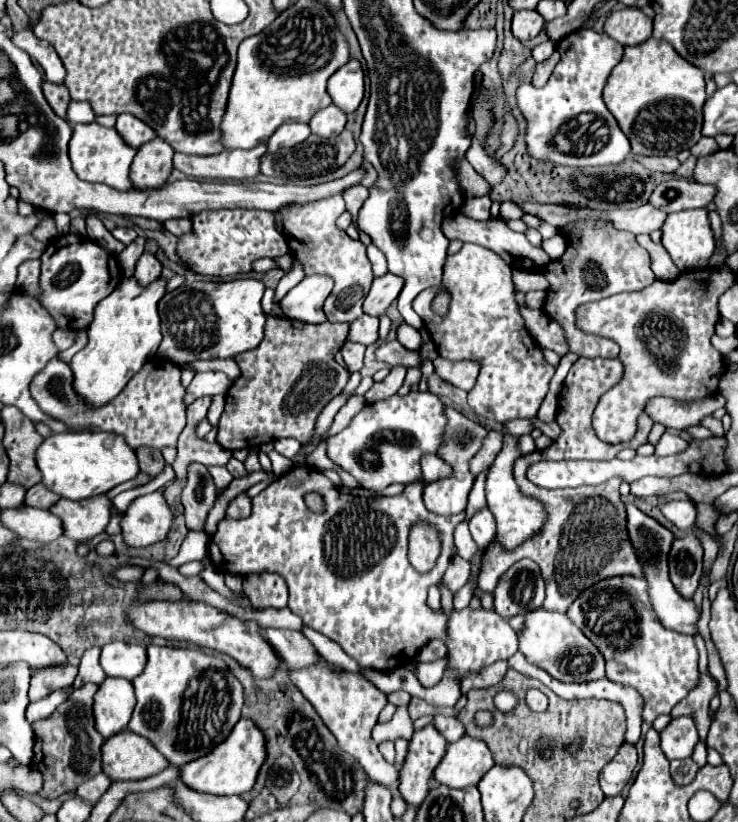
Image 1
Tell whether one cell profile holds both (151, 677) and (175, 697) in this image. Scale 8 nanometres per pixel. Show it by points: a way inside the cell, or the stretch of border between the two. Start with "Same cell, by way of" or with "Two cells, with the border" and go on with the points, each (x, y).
Same cell, by way of (161, 691)

